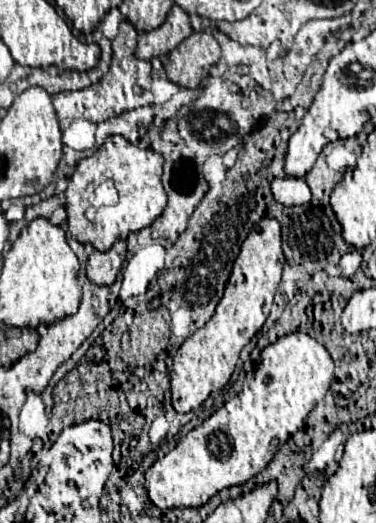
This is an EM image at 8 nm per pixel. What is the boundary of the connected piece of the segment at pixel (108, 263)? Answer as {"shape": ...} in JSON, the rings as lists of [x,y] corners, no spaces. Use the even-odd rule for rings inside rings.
{"shape":[[[117,240],[107,252],[93,250],[87,260],[87,278],[99,286],[113,284],[125,260],[125,252],[127,252],[125,240]]]}

